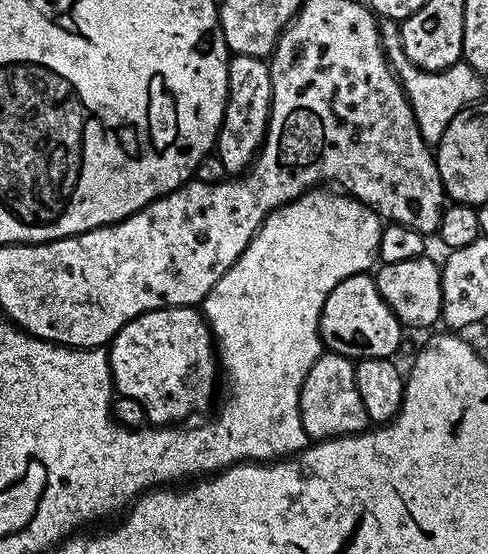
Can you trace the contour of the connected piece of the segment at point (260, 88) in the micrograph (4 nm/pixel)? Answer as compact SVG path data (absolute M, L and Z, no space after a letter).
M231 54L228 65L226 112L218 130L216 144L216 153L224 165L227 176L238 177L250 170L251 163L254 162L259 149L262 148L262 142L266 139L272 104L274 102L269 62L260 57Z

